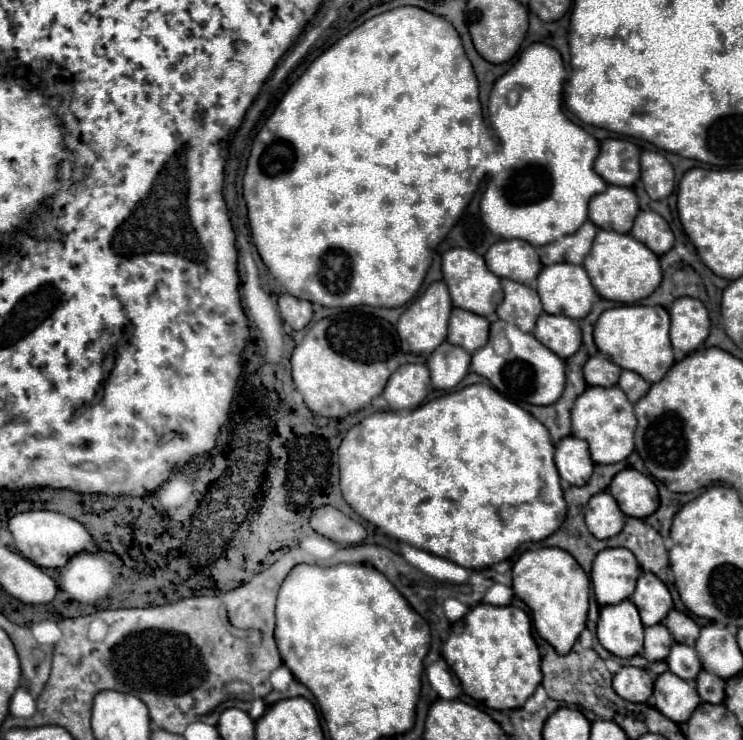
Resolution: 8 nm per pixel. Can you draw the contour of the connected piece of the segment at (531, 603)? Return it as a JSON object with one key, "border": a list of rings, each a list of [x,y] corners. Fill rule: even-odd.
{"border":[[[562,548],[526,550],[512,566],[514,594],[528,606],[534,628],[556,652],[570,652],[586,626],[590,580],[580,564]]]}

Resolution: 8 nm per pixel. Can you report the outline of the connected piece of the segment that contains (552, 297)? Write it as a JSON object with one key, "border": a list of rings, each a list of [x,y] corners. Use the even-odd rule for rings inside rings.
{"border":[[[566,262],[544,266],[538,274],[536,290],[546,312],[564,314],[574,320],[590,312],[596,296],[584,266]]]}

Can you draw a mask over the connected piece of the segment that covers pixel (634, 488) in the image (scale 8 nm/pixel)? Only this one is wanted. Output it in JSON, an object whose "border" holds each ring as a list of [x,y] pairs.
{"border":[[[634,468],[620,470],[608,486],[608,492],[616,498],[626,516],[646,518],[658,508],[656,484]]]}

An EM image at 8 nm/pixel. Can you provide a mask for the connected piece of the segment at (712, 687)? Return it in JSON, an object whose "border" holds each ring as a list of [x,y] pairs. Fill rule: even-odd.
{"border":[[[702,670],[696,678],[696,690],[702,698],[702,702],[710,704],[720,704],[724,700],[724,680],[720,676],[714,676],[706,670]]]}

